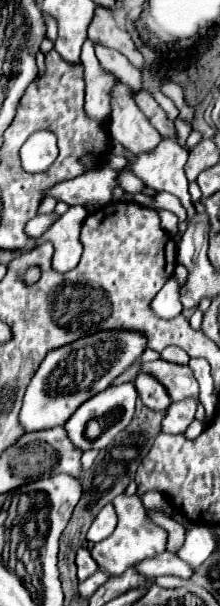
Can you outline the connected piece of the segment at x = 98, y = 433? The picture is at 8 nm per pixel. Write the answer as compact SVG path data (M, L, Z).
M121 383L121 385L111 385L107 391L101 391L99 395L91 397L87 403L83 403L73 417L65 423L69 439L81 449L103 449L107 447L133 419L135 415L135 401L137 401L137 389L133 383Z

